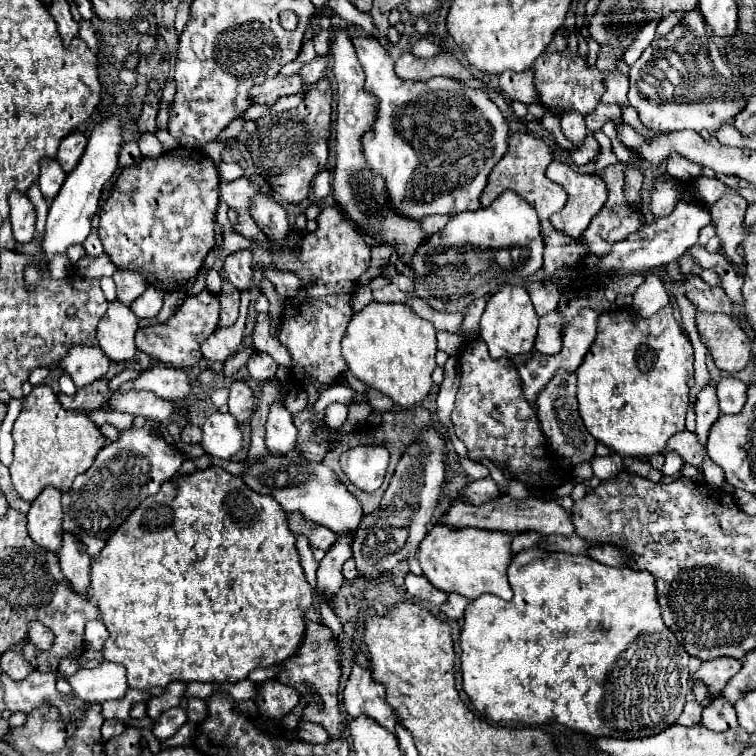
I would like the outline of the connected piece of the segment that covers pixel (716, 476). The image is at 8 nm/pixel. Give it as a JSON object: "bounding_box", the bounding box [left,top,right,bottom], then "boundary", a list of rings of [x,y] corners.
{"bounding_box":[701,454,723,486],"boundary":[[[705,454],[705,460],[701,464],[701,472],[705,474],[705,482],[711,486],[721,486],[723,484],[723,470]]]}

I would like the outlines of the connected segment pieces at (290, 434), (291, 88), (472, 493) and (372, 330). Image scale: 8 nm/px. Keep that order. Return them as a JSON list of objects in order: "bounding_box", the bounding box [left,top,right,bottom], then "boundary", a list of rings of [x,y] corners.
[{"bounding_box":[265,402,297,454],"boundary":[[[275,402],[267,424],[265,424],[265,444],[271,454],[285,454],[293,450],[297,440],[297,428],[293,424],[291,414],[283,406],[283,402]]]},{"bounding_box":[253,76,303,104],"boundary":[[[275,76],[253,88],[253,104],[271,104],[281,96],[297,94],[303,88],[301,76]]]},{"bounding_box":[463,478,499,504],"boundary":[[[483,478],[483,480],[473,480],[467,484],[465,488],[465,500],[463,502],[469,502],[469,504],[485,504],[493,498],[499,496],[499,488],[495,484],[493,478]]]},{"bounding_box":[341,302,437,408],"boundary":[[[371,302],[365,306],[361,312],[353,314],[347,332],[341,340],[341,352],[343,358],[349,366],[349,370],[363,380],[367,386],[383,392],[389,396],[399,408],[413,408],[415,404],[423,402],[423,398],[429,394],[433,380],[431,372],[435,370],[435,352],[437,352],[437,342],[435,342],[435,328],[431,322],[419,318],[407,304],[381,304],[381,302]]]}]

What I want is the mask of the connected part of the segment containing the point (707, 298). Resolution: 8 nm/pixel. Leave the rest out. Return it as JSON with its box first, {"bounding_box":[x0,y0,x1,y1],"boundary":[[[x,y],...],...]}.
{"bounding_box":[687,274,733,316],"boundary":[[[689,274],[687,276],[687,298],[691,304],[695,304],[699,310],[705,310],[705,312],[727,312],[733,316],[731,312],[731,300],[725,296],[725,292],[721,288],[711,288],[707,286],[699,276],[693,276]]]}

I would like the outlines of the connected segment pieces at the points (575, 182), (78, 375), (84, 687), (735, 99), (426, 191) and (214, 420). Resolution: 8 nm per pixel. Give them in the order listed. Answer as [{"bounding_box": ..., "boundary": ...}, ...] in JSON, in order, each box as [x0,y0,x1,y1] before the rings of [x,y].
[{"bounding_box":[547,160,607,238],"boundary":[[[553,160],[553,162],[547,166],[547,178],[549,178],[551,182],[561,184],[561,186],[567,190],[567,194],[569,194],[569,200],[567,200],[565,208],[563,208],[561,212],[557,212],[557,214],[551,216],[551,224],[553,224],[559,232],[563,232],[563,234],[567,234],[567,236],[573,236],[573,238],[581,236],[581,234],[585,232],[585,228],[589,226],[589,222],[591,222],[591,220],[601,212],[601,208],[605,206],[605,200],[607,200],[605,182],[603,182],[597,174],[577,174],[571,166],[561,164],[561,162],[557,162],[557,160]]]},{"bounding_box":[59,344,109,388],"boundary":[[[97,344],[93,346],[73,346],[67,356],[61,358],[59,368],[67,372],[77,388],[83,388],[99,378],[103,378],[109,370],[109,358]]]},{"bounding_box":[56,662,127,702],"boundary":[[[103,662],[97,668],[81,668],[77,674],[66,676],[56,673],[57,679],[64,678],[71,684],[77,698],[83,702],[105,702],[105,700],[117,700],[123,698],[127,692],[127,678],[125,668],[121,664]]]},{"bounding_box":[627,10,745,132],"boundary":[[[699,10],[679,14],[675,12],[673,16],[669,14],[663,18],[657,26],[655,40],[651,46],[641,54],[641,58],[631,66],[629,72],[629,92],[627,92],[629,106],[633,106],[641,118],[641,122],[655,130],[655,132],[673,132],[673,130],[709,130],[715,132],[721,128],[725,122],[733,122],[733,118],[745,108],[745,98],[737,90],[735,78],[727,64],[721,60],[721,54],[711,40],[709,28],[703,22],[703,16]]]},{"bounding_box":[351,36,507,220],"boundary":[[[357,36],[357,38],[351,38],[353,40],[353,46],[355,46],[355,52],[359,56],[359,62],[365,70],[365,90],[375,94],[379,98],[379,112],[377,112],[377,120],[375,120],[375,126],[373,130],[369,130],[365,136],[363,136],[363,152],[365,152],[365,158],[367,158],[367,164],[373,172],[373,176],[383,176],[385,182],[387,182],[387,190],[389,190],[389,198],[393,202],[393,206],[407,218],[413,218],[413,220],[421,220],[423,216],[429,216],[429,214],[459,214],[459,212],[465,212],[465,210],[479,210],[481,204],[479,204],[479,196],[481,192],[485,190],[485,184],[487,184],[487,176],[489,172],[493,170],[493,166],[501,160],[501,156],[505,154],[507,150],[507,122],[501,114],[501,110],[487,98],[487,94],[483,94],[481,90],[471,90],[471,88],[465,88],[459,80],[453,80],[453,78],[431,78],[431,80],[425,80],[425,82],[411,82],[411,80],[401,80],[397,74],[395,74],[395,68],[393,68],[393,60],[389,58],[389,54],[385,52],[385,48],[381,44],[377,44],[377,38],[373,36]]]},{"bounding_box":[201,412,243,460],"boundary":[[[221,412],[211,414],[201,430],[203,430],[201,446],[205,454],[227,460],[241,450],[243,436],[231,414],[221,414]]]}]

